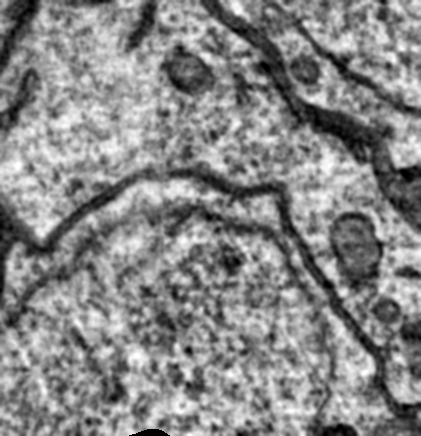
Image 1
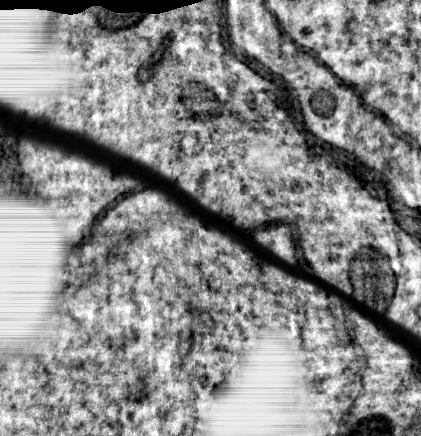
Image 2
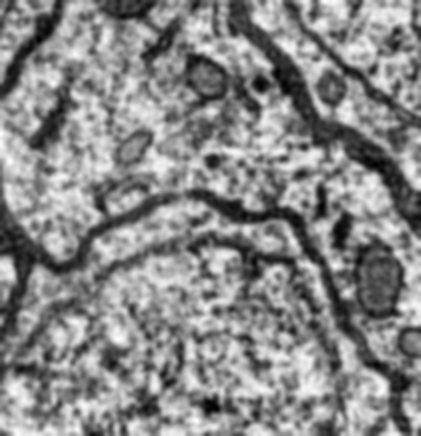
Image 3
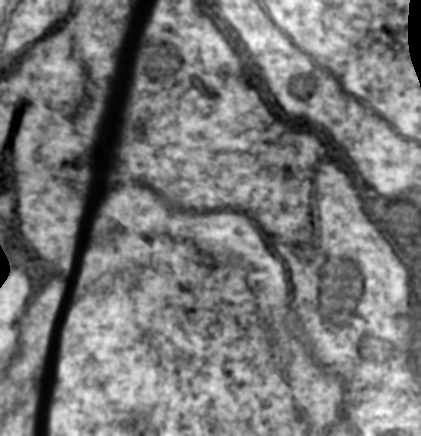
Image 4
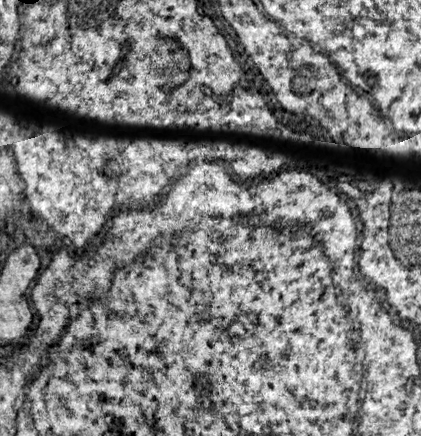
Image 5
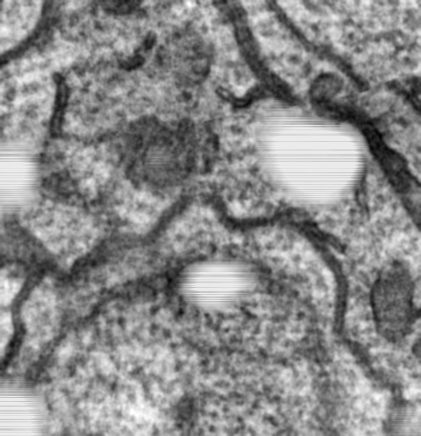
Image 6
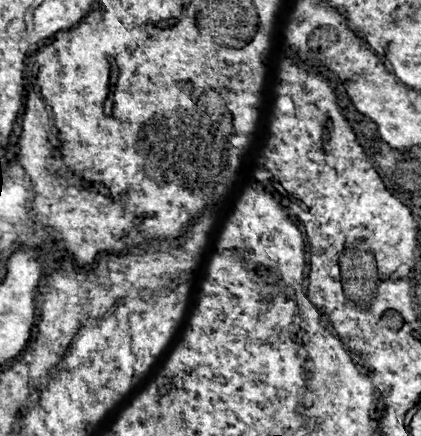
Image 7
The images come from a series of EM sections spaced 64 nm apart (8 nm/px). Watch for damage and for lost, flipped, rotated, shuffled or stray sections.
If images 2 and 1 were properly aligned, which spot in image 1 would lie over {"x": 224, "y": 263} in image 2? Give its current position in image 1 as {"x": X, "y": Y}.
{"x": 191, "y": 269}

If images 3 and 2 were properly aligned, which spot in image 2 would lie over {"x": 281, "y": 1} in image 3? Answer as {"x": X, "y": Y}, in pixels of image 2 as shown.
{"x": 270, "y": 20}

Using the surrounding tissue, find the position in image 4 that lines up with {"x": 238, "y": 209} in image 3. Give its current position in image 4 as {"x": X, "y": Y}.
{"x": 188, "y": 200}

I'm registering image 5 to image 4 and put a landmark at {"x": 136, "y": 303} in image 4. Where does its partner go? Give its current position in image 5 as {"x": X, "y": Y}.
{"x": 179, "y": 262}

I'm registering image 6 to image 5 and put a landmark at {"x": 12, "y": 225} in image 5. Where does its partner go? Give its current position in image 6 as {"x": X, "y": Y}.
{"x": 3, "y": 241}

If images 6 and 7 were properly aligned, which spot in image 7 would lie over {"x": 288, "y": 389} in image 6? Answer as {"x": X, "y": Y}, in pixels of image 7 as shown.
{"x": 274, "y": 373}

